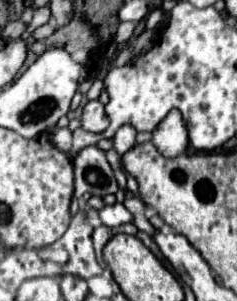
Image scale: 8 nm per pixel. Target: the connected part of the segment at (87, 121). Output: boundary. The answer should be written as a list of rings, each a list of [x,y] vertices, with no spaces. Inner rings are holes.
[[[89,100],[81,114],[81,128],[87,132],[103,132],[109,126],[109,118],[99,100]]]

